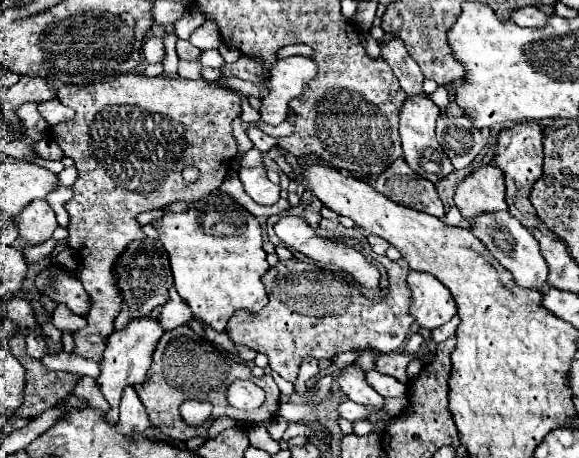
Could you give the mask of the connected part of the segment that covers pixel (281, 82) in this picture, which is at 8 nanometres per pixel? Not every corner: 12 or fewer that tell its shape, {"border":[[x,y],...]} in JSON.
{"border":[[290,56],[264,68],[270,94],[260,116],[278,126],[290,100],[318,74],[312,58]]}

